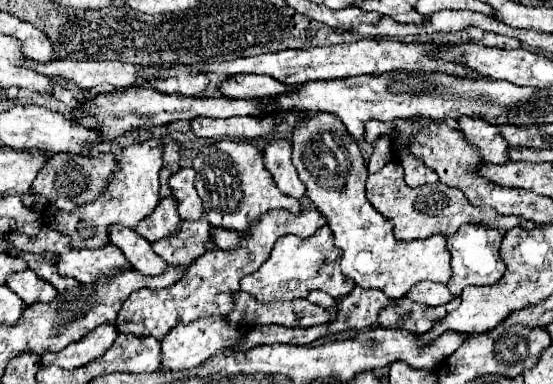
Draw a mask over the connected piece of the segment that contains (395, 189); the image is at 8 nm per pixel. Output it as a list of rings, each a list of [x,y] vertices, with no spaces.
[[[388,163],[378,173],[370,173],[368,181],[366,181],[366,195],[368,195],[368,201],[384,217],[388,217],[394,223],[394,235],[396,235],[396,239],[402,239],[402,241],[426,239],[436,233],[442,233],[448,237],[448,235],[456,233],[458,227],[464,223],[488,225],[502,233],[524,223],[522,217],[500,215],[488,207],[472,207],[472,203],[464,197],[464,193],[460,189],[448,187],[444,183],[434,183],[434,185],[424,185],[424,187],[412,189],[404,181],[404,171],[402,171],[400,163]]]

